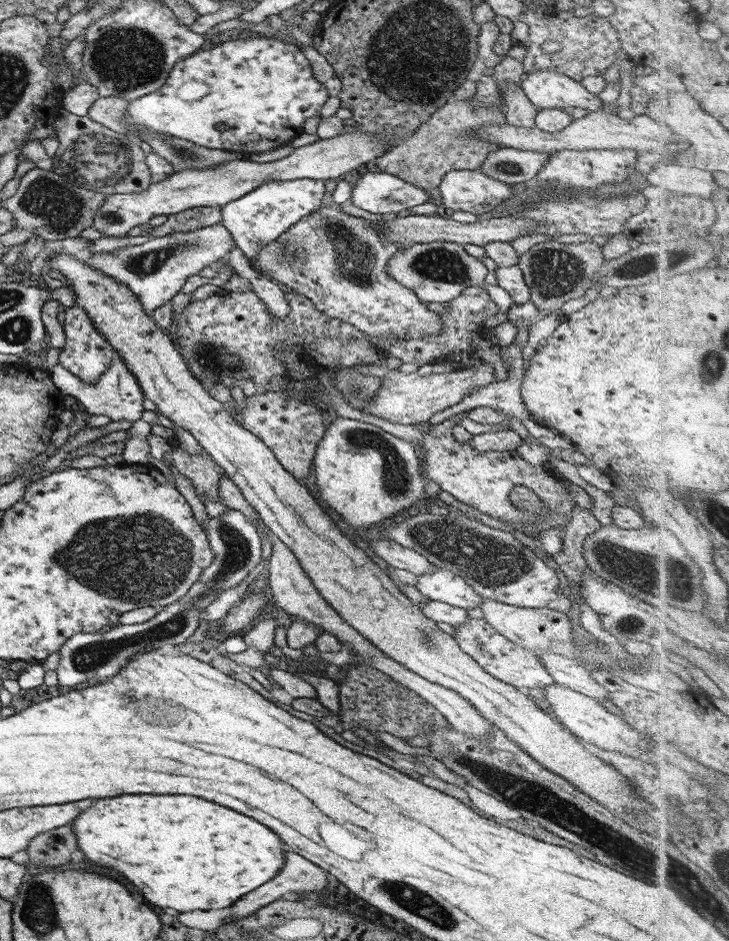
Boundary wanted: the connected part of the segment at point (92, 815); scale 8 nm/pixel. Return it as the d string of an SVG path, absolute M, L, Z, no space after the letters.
M131 794L97 800L75 818L73 830L77 846L91 864L119 872L129 884L139 888L147 902L159 908L173 908L178 913L231 907L238 898L271 880L284 865L281 842L269 828L229 808L185 794Z

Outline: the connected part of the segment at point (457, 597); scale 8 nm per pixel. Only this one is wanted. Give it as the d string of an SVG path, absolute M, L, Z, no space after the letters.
M436 567L430 573L418 574L415 588L431 600L446 602L462 609L480 605L481 596L476 594L464 578L444 568Z

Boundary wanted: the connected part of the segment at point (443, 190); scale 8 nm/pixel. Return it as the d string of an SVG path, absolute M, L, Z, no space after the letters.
M451 169L442 174L436 190L442 206L469 219L505 202L511 196L510 185L489 178L478 170Z

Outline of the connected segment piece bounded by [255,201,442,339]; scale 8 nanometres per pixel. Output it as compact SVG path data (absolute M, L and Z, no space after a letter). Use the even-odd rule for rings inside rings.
M331 201L302 216L276 240L263 246L255 256L255 265L265 276L307 298L318 312L355 326L365 337L436 335L442 327L439 314L428 310L411 290L387 276L387 261L403 248L404 244L389 242L367 220L345 214L343 206ZM279 245L293 247L301 258L293 260L288 256L285 262L277 262Z

